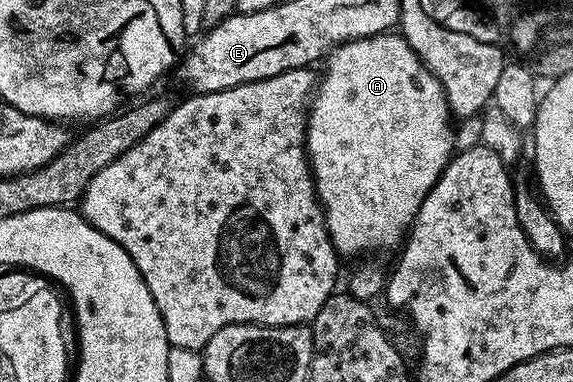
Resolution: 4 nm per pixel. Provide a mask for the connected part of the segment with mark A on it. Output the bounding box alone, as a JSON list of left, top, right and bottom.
[304,31,454,258]

